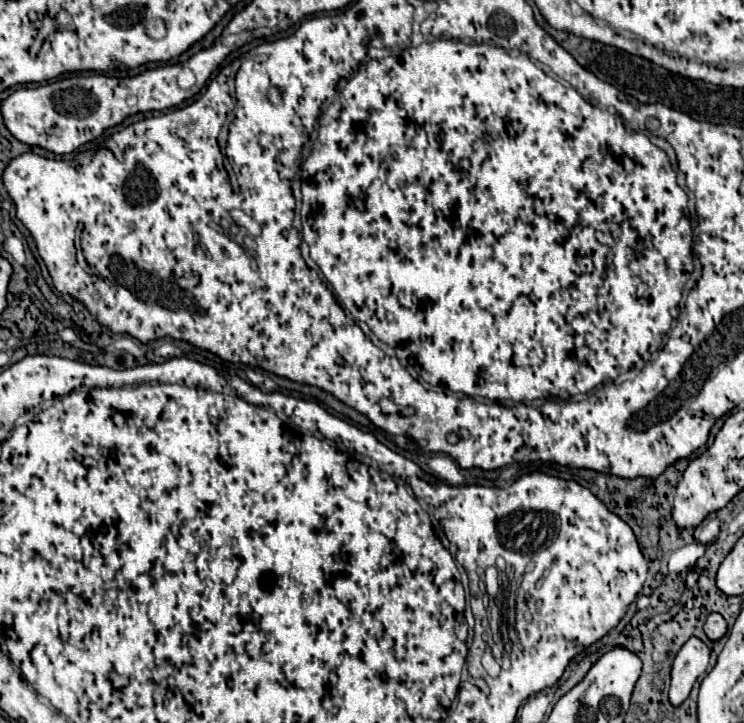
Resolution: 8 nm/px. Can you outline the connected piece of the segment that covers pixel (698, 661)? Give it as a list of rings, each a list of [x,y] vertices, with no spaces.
[[[690,638],[680,648],[680,652],[674,658],[672,672],[670,672],[670,676],[672,676],[672,682],[670,682],[672,706],[680,706],[688,698],[698,676],[706,672],[708,660],[710,660],[710,650],[700,638]]]

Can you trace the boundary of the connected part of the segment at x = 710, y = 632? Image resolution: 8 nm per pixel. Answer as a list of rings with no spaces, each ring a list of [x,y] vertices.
[[[712,612],[708,618],[706,618],[706,624],[704,624],[704,632],[710,640],[720,640],[724,634],[726,634],[726,620],[722,618],[722,614],[716,614]]]

